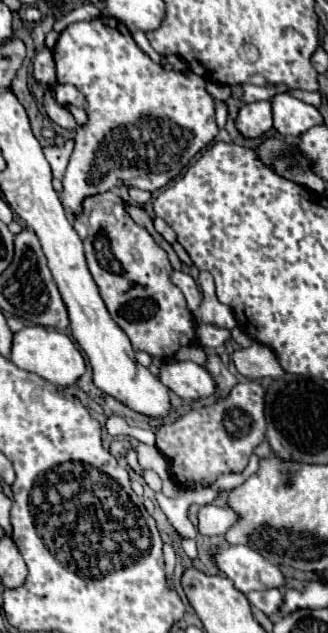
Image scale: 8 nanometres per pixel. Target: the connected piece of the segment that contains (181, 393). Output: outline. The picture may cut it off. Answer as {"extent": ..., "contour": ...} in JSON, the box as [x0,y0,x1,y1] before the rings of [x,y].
{"extent":[160,361,214,399],"contour":[[[176,361],[166,363],[160,367],[160,381],[172,389],[182,399],[206,399],[214,393],[214,379],[212,375],[192,363],[192,361]]]}

